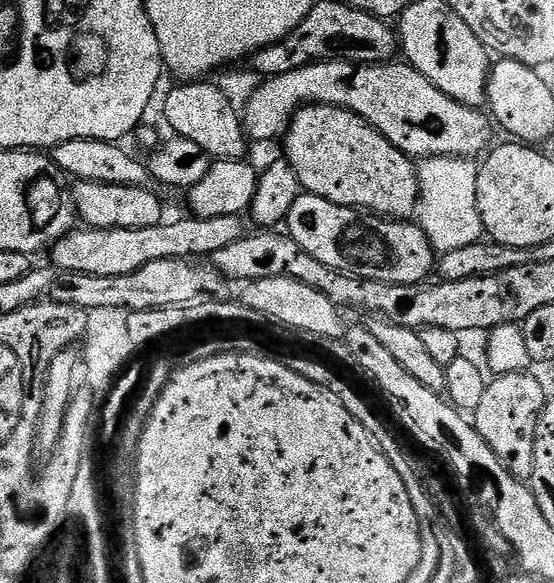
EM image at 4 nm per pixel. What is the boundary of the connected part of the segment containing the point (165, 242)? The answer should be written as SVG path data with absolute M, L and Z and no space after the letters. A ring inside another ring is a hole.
M237 214L216 216L215 218L185 217L179 222L166 220L160 226L140 228L139 230L75 228L54 243L52 247L53 265L59 271L67 274L124 276L144 268L144 264L152 264L152 260L205 259L207 256L220 252L220 248L228 248L228 244L236 244L236 240L245 238L248 233L247 223Z

